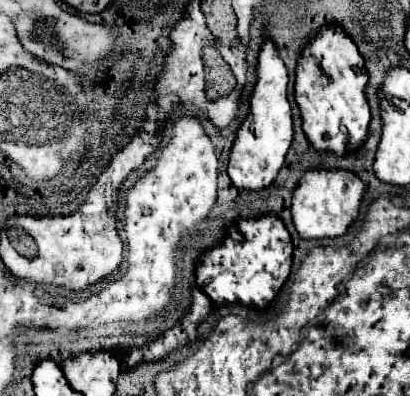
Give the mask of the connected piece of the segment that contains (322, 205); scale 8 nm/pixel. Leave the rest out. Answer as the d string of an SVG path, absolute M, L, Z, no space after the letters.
M313 169L307 171L293 193L293 223L303 239L335 239L347 233L349 225L357 219L359 207L367 187L365 183L345 169Z

